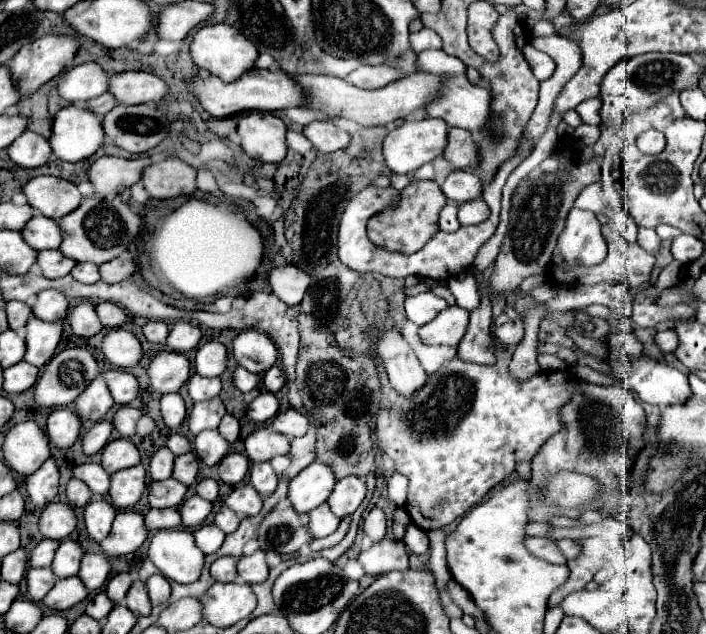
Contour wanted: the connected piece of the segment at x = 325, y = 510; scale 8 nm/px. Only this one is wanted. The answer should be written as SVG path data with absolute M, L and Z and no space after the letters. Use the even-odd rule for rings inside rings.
M323 503L309 513L309 533L313 539L321 539L331 535L339 525L339 519L331 513L331 509Z

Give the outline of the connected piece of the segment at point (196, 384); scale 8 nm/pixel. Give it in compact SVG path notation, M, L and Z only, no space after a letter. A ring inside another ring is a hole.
M193 375L189 381L189 397L193 401L205 401L217 397L221 391L221 379L219 377L201 377Z

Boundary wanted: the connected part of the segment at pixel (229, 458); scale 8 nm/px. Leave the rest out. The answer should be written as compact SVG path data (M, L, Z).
M229 453L221 459L219 463L219 477L223 483L237 485L239 481L245 479L249 469L249 459L245 457L245 463L241 461L241 453Z

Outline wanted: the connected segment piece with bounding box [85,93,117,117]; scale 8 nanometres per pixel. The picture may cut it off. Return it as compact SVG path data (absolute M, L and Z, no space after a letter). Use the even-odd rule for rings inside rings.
M103 93L103 95L99 95L99 97L95 97L95 99L91 99L91 101L85 103L85 107L89 111L93 111L95 115L99 115L99 117L103 117L105 113L109 113L115 105L117 105L117 101L109 93Z

